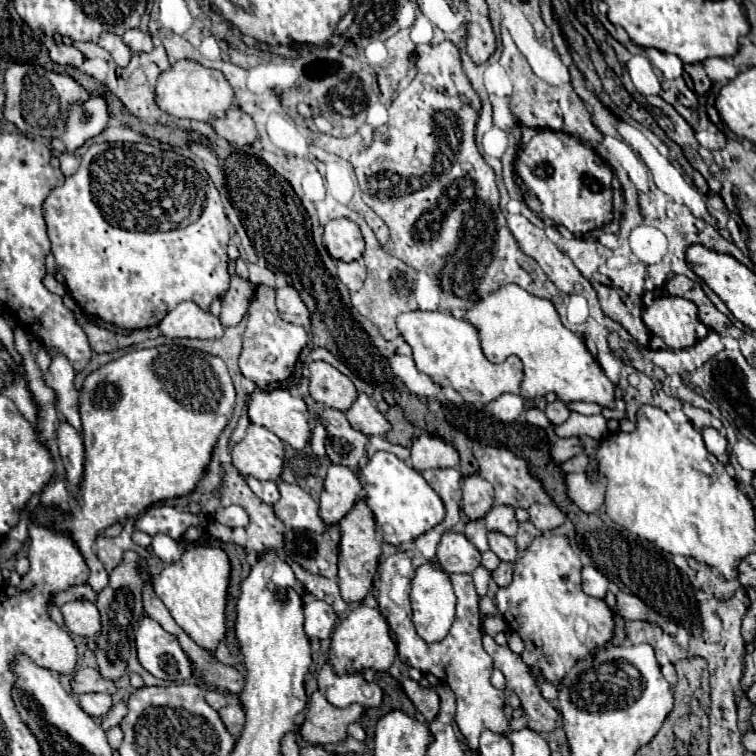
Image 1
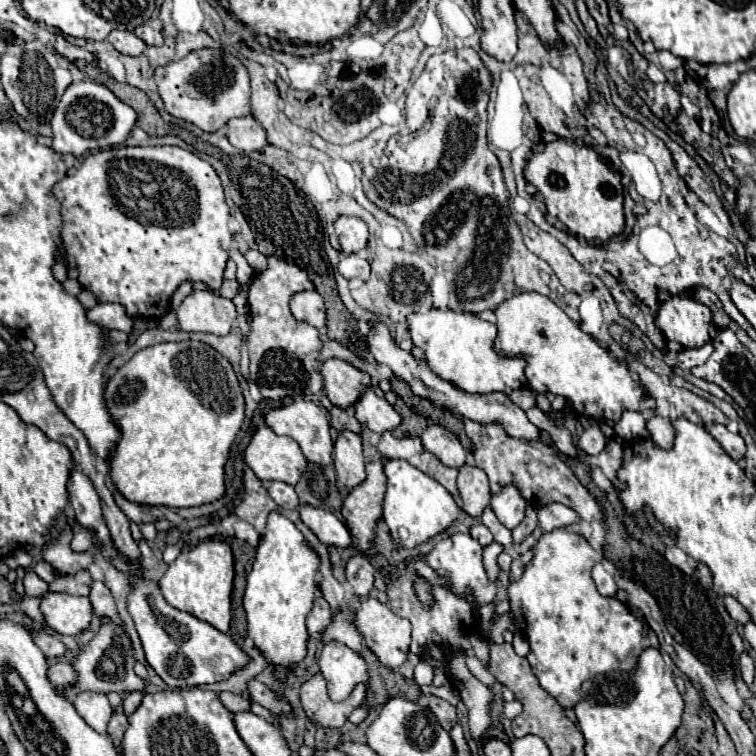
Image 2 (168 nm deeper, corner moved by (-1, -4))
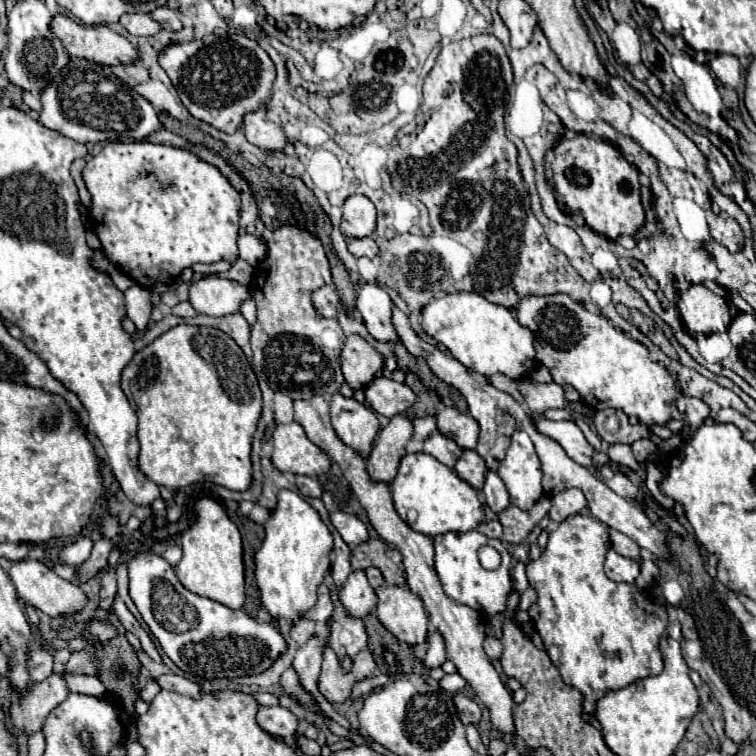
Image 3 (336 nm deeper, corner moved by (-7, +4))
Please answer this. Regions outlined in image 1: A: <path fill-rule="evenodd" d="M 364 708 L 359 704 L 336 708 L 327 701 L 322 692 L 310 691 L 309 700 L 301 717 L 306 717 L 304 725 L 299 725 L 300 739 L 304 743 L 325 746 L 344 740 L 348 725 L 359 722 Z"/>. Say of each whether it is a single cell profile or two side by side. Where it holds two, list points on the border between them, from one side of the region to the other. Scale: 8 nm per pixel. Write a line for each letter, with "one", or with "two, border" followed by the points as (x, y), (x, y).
A: one

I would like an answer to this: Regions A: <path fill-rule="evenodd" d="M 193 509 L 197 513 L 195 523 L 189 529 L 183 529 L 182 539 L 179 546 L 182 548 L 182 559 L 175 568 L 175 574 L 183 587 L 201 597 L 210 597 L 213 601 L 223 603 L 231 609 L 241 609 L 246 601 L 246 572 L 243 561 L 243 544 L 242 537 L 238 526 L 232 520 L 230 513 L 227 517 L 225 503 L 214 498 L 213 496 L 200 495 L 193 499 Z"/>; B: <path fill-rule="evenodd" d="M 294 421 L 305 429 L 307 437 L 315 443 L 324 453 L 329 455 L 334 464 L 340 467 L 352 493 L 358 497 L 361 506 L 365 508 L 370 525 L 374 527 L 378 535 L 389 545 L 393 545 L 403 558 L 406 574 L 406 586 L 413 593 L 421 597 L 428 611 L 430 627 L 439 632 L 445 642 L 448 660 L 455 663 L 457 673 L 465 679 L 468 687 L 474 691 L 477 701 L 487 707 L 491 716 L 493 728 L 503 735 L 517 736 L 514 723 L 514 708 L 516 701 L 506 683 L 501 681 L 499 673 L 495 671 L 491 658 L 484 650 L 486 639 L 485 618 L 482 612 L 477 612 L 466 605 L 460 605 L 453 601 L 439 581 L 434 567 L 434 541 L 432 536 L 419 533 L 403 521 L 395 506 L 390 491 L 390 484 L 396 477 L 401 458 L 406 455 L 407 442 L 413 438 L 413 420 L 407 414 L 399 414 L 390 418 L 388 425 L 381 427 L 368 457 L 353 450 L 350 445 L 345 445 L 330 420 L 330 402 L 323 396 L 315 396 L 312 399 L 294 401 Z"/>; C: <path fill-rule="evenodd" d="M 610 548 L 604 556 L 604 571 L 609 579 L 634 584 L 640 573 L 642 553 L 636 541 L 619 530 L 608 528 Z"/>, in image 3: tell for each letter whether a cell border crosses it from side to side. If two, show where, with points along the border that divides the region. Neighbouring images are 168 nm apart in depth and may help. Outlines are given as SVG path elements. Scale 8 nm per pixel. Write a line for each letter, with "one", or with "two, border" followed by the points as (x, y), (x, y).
A: one
B: two, border (366, 457), (365, 465), (369, 475), (375, 480), (386, 481), (389, 484)
C: two, border (610, 548), (625, 556), (639, 562)

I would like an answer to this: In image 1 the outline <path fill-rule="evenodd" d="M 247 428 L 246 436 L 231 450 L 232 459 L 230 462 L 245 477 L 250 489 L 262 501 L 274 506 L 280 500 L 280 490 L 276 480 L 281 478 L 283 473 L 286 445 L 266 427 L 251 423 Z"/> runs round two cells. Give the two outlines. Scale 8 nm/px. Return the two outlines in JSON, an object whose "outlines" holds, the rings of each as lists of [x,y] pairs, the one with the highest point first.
{"outlines":[[[[251,423],[246,436],[231,450],[230,462],[243,475],[260,480],[278,480],[285,465],[284,441],[261,425]]],[[[247,476],[245,479],[250,489],[252,489],[262,501],[274,506],[274,504],[280,500],[280,490],[278,489],[276,480],[260,480],[252,476]]]]}

